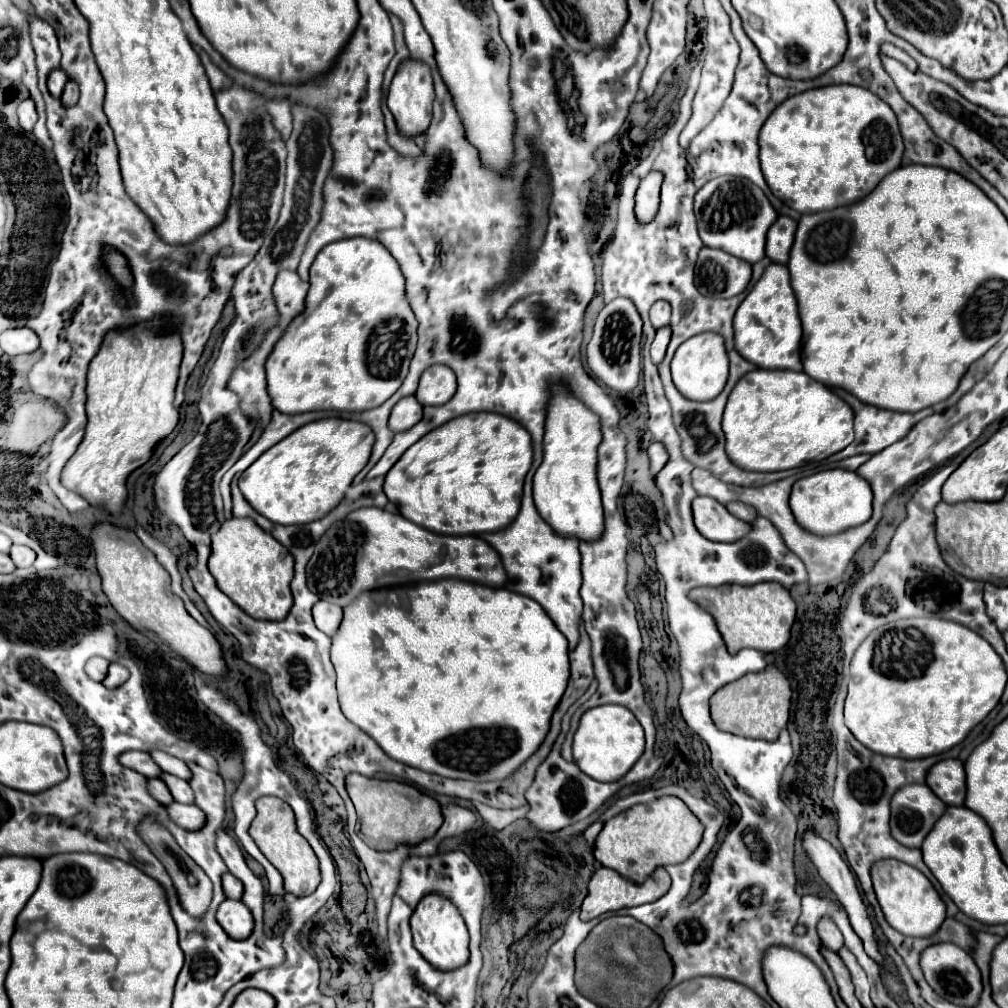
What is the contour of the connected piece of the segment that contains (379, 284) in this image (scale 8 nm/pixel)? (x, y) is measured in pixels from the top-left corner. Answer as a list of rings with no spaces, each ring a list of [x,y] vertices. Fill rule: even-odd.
[[[365,237],[341,239],[341,241],[335,241],[335,243],[329,243],[329,245],[325,245],[325,249],[321,249],[321,253],[315,257],[315,261],[311,265],[311,287],[309,287],[307,301],[305,301],[305,311],[287,327],[285,335],[277,341],[273,353],[267,359],[265,369],[267,369],[267,385],[269,385],[267,389],[269,389],[269,395],[271,395],[271,403],[281,413],[305,413],[305,411],[349,411],[349,413],[359,413],[359,411],[379,407],[401,387],[401,383],[407,375],[407,369],[409,369],[409,361],[415,353],[415,343],[417,343],[417,321],[415,321],[415,315],[413,315],[413,311],[409,309],[409,305],[405,301],[405,279],[401,275],[399,263],[393,259],[393,255],[379,241],[365,239]],[[391,319],[401,319],[403,327],[397,327],[397,333],[381,333],[381,337],[377,337],[379,325],[391,321]]]

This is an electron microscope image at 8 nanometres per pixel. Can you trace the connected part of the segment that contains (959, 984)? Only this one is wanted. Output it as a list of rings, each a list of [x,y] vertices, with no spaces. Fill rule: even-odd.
[[[937,943],[931,945],[921,953],[921,969],[925,973],[927,983],[933,991],[943,997],[945,1001],[961,1007],[975,1007],[979,1003],[983,985],[981,985],[981,971],[977,969],[973,957],[953,943]]]

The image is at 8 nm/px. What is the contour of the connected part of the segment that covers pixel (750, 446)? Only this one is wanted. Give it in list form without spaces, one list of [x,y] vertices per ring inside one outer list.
[[[753,369],[739,379],[731,391],[725,413],[723,413],[723,433],[727,439],[727,457],[745,471],[785,471],[801,467],[809,461],[821,461],[853,441],[853,409],[839,399],[823,383],[813,381],[803,371],[765,371]]]

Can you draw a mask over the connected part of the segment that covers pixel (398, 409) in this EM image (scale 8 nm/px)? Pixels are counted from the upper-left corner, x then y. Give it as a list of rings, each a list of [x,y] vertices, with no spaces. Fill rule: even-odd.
[[[413,395],[403,397],[399,403],[395,403],[395,407],[391,409],[389,415],[389,429],[393,433],[401,433],[411,429],[415,423],[419,423],[423,417],[423,407],[417,403],[417,399]]]

